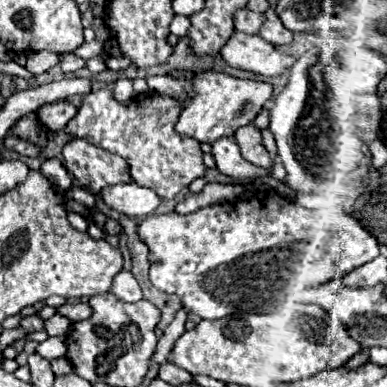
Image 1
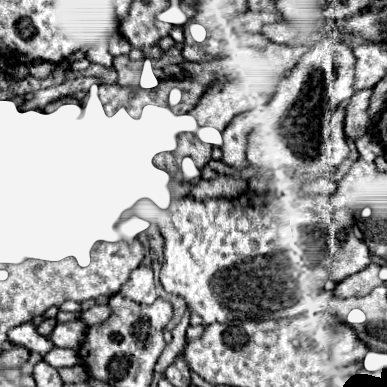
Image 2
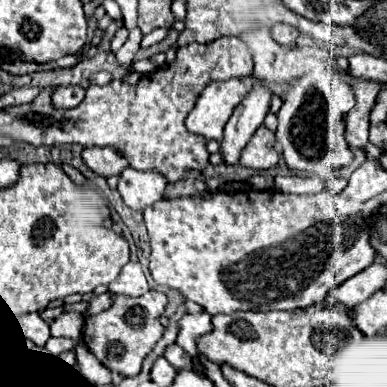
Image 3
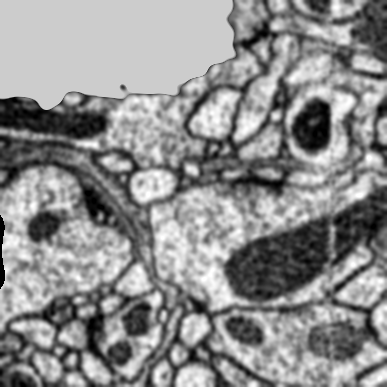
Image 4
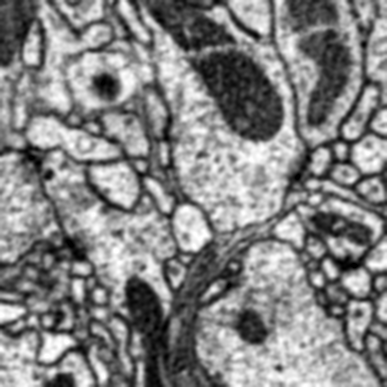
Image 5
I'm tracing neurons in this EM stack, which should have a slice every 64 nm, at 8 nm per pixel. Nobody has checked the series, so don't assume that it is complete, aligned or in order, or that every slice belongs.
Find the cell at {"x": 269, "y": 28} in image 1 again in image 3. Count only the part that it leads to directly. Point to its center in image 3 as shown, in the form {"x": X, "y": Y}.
{"x": 283, "y": 34}

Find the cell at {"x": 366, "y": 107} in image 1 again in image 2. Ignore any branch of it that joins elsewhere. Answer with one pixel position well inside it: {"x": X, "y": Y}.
{"x": 356, "y": 122}

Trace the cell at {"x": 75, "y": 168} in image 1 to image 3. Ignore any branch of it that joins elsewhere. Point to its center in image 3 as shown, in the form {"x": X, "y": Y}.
{"x": 104, "y": 162}

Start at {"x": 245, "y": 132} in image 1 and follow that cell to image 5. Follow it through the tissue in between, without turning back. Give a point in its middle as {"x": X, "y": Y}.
{"x": 128, "y": 127}

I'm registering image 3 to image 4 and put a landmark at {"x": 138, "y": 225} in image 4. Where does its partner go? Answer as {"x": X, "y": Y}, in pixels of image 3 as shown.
{"x": 136, "y": 228}

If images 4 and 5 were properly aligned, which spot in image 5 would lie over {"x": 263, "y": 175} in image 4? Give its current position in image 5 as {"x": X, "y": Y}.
{"x": 162, "y": 129}

